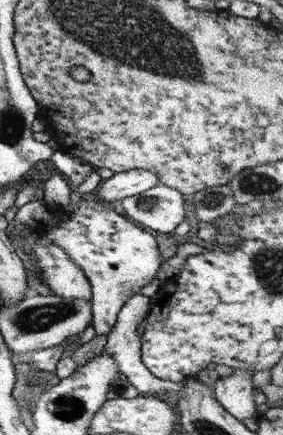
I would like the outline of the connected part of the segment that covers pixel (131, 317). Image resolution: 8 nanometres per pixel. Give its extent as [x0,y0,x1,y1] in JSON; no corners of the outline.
[105,293,185,400]

